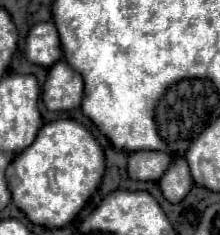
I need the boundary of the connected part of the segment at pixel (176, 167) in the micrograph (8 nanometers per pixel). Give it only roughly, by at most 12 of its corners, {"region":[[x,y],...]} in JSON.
{"region":[[178,157],[160,179],[170,203],[188,195],[192,177],[184,157]]}

